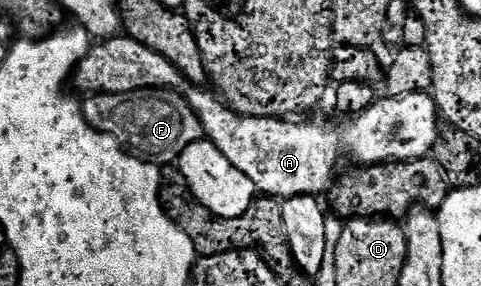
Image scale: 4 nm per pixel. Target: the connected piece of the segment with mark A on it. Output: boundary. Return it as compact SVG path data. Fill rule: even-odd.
M119 34L115 38L107 38L95 43L88 51L88 54L79 62L76 66L76 69L73 71L72 84L82 91L82 94L85 95L94 95L94 94L131 94L134 91L138 90L148 90L148 89L172 89L175 91L180 91L184 98L191 106L191 110L199 116L200 126L204 130L204 135L207 139L215 144L215 147L218 148L226 160L230 164L234 165L234 168L238 168L244 176L249 177L250 181L255 184L257 191L264 196L274 197L278 200L283 200L285 198L293 198L296 195L306 195L311 194L313 196L318 196L324 193L331 187L331 184L335 181L336 175L334 176L338 164L340 162L340 152L345 148L350 152L351 156L358 160L357 163L361 165L380 165L384 162L407 162L412 161L418 158L427 157L433 147L436 144L437 139L440 135L440 128L438 128L436 122L439 124L439 110L436 108L436 101L432 97L431 93L411 93L410 96L404 97L381 97L377 99L376 103L372 105L366 112L357 115L351 122L353 122L344 132L343 136L334 128L328 128L320 124L294 124L292 120L285 120L279 118L266 118L266 117L244 117L243 114L237 113L230 106L226 105L213 91L206 91L203 87L200 87L196 84L191 84L187 82L180 72L164 56L158 55L158 52L154 52L153 49L146 48L144 44L139 44L139 42L134 41L133 38L129 38L127 35Z

